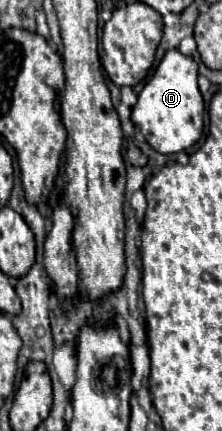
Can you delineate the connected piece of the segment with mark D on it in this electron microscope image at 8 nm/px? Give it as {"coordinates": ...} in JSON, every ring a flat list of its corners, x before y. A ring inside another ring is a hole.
{"coordinates":[[169,49,141,89,139,101,131,109,131,121,139,127,155,151,179,153,191,149,201,139,203,113,205,103,197,87,197,63,177,49]]}

